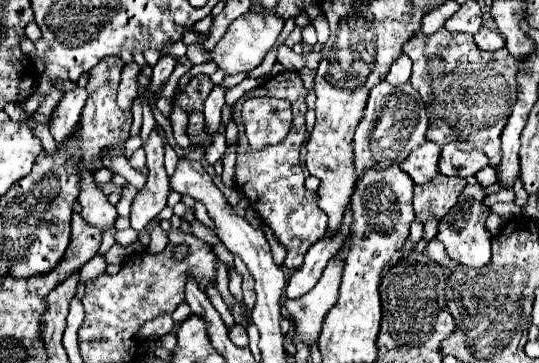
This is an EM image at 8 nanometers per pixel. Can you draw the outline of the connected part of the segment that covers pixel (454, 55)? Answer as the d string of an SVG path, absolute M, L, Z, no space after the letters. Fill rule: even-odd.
M440 28L434 34L422 34L418 32L404 44L402 52L412 60L412 76L410 84L416 88L426 104L428 112L428 132L426 138L436 142L438 146L444 146L448 142L470 142L476 150L484 152L488 156L488 166L496 168L500 164L500 134L504 130L504 124L508 122L508 112L512 112L512 106L516 104L516 60L508 52L508 48L500 48L494 52L480 50L474 44L474 38L470 34L462 32L448 32L446 28Z

